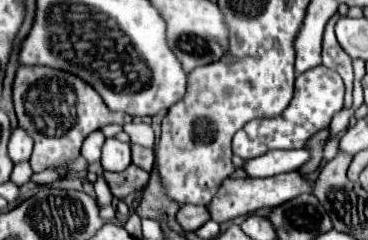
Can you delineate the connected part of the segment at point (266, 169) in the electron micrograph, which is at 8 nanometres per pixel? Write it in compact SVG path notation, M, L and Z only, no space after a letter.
M300 149L300 151L270 151L262 157L246 161L246 173L251 178L265 178L294 169L300 169L306 161L310 161L310 151Z

